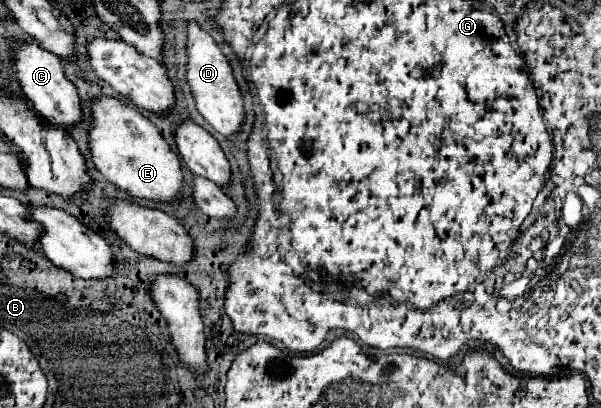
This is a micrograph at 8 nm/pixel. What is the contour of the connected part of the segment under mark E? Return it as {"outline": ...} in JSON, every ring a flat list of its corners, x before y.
{"outline":[[94,97,90,101,90,125,86,133,92,161,110,183,140,199,158,203,172,203,180,199,182,169,178,157,172,153,150,119,146,119,132,105,118,97]]}

